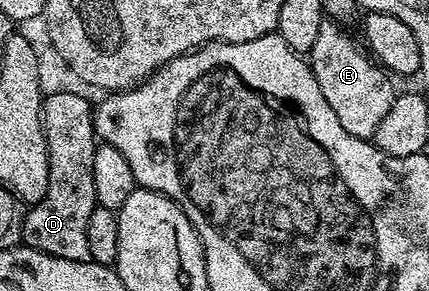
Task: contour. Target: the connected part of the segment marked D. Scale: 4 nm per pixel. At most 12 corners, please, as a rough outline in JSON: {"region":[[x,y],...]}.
{"region":[[43,97],[49,186],[23,244],[88,262],[93,104]]}

